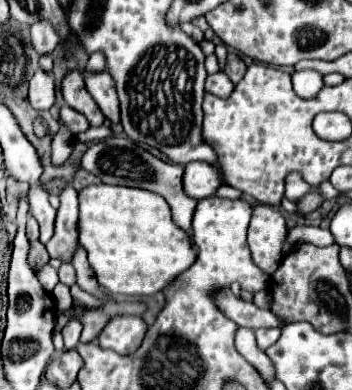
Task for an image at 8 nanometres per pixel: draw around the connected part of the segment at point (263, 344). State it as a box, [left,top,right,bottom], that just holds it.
[254,328,280,350]

